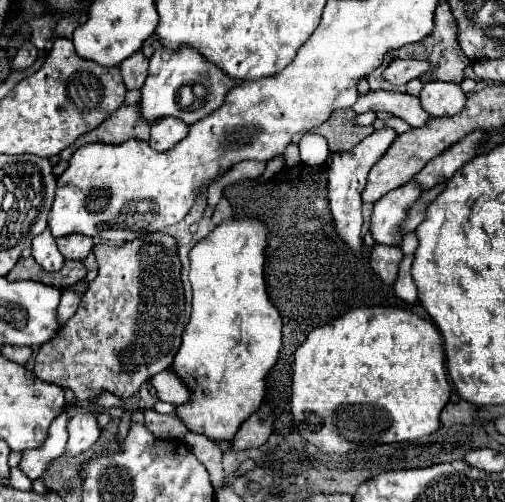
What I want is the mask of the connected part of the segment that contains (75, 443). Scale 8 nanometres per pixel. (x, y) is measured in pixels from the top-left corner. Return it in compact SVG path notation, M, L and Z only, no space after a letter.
M81 412L75 414L69 424L67 424L67 432L69 432L69 440L67 440L67 454L83 454L85 450L89 450L101 434L101 428L97 426L97 420L93 414L89 412Z

